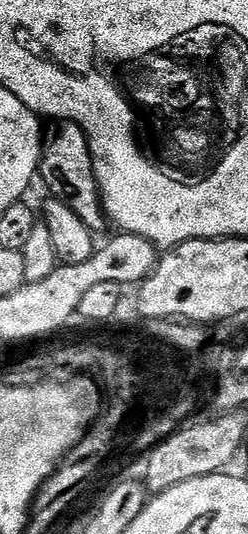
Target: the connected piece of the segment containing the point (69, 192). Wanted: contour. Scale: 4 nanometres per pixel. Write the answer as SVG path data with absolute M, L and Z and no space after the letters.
M63 123L55 133L55 138L46 142L43 150L43 160L39 162L38 176L43 177L50 196L57 201L63 201L89 227L91 232L102 234L103 228L108 228L107 214L103 211L103 202L99 195L99 183L93 169L93 155L89 147L89 139L85 131L74 123Z

